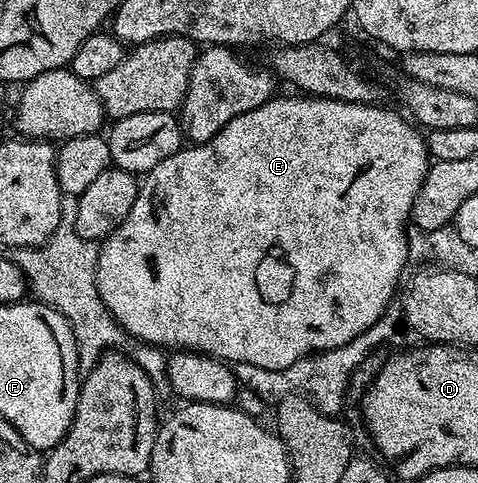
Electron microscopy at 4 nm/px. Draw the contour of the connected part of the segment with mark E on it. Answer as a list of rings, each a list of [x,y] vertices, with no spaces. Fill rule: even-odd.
[[[291,93],[291,94],[295,94],[295,95],[283,95],[283,94],[280,94],[280,95],[279,95],[279,96],[278,96],[278,97],[276,97],[276,98],[273,98],[273,99],[270,99],[270,100],[269,100],[269,101],[265,101],[265,105],[257,105],[257,109],[249,109],[249,113],[241,113],[241,117],[233,117],[233,121],[229,121],[229,125],[225,125],[225,129],[221,129],[221,133],[217,133],[217,134],[216,134],[216,135],[215,135],[215,136],[214,136],[214,137],[212,137],[212,138],[211,138],[211,139],[210,139],[210,140],[209,140],[209,141],[205,141],[205,142],[204,142],[204,143],[196,143],[196,144],[194,144],[194,145],[187,145],[187,146],[184,146],[184,147],[183,147],[183,148],[182,148],[182,149],[180,149],[180,151],[178,151],[178,153],[176,153],[176,155],[170,155],[170,156],[169,156],[169,157],[165,157],[165,161],[161,161],[161,162],[160,162],[160,163],[158,163],[158,164],[157,164],[157,166],[156,166],[156,167],[152,167],[152,168],[150,168],[150,170],[148,170],[148,171],[147,171],[147,172],[146,172],[146,174],[144,174],[144,175],[147,175],[147,176],[145,176],[145,177],[144,177],[144,176],[142,176],[142,179],[141,179],[141,182],[140,182],[140,185],[139,185],[139,192],[138,192],[138,193],[137,193],[137,201],[133,201],[133,209],[129,209],[129,217],[125,217],[125,221],[121,221],[121,225],[120,225],[120,226],[119,226],[119,228],[117,228],[117,229],[116,229],[116,230],[115,230],[115,232],[113,232],[113,233],[112,233],[112,234],[111,234],[111,235],[108,235],[108,236],[107,236],[107,238],[106,238],[106,239],[104,239],[104,240],[102,240],[102,243],[101,243],[101,246],[100,246],[100,249],[99,249],[99,260],[98,260],[98,261],[97,261],[97,289],[98,289],[98,290],[99,290],[99,292],[100,292],[100,293],[101,293],[101,301],[102,301],[102,302],[103,302],[103,304],[105,304],[105,305],[106,305],[106,307],[107,307],[107,308],[109,308],[109,310],[111,310],[111,316],[113,316],[113,318],[114,318],[114,319],[116,319],[116,321],[118,321],[118,323],[119,323],[119,325],[120,325],[120,327],[122,327],[122,328],[123,328],[123,330],[124,330],[124,332],[126,332],[126,334],[127,334],[127,335],[128,335],[128,336],[130,336],[130,338],[131,338],[131,335],[132,335],[132,337],[133,337],[133,338],[132,338],[132,340],[135,340],[135,341],[138,341],[138,342],[141,342],[141,343],[150,343],[150,344],[151,344],[151,346],[153,346],[153,347],[158,347],[158,348],[160,348],[160,349],[168,349],[168,348],[167,348],[167,347],[171,347],[171,348],[170,348],[170,349],[186,349],[186,350],[187,350],[187,351],[188,351],[188,352],[196,352],[196,353],[198,353],[198,354],[200,354],[200,355],[202,355],[202,356],[211,356],[211,357],[212,357],[212,358],[214,358],[214,359],[220,359],[220,360],[222,360],[222,361],[223,361],[223,362],[224,362],[224,363],[226,363],[226,364],[228,364],[228,365],[234,365],[234,364],[236,364],[236,363],[248,363],[248,364],[249,364],[249,365],[261,365],[261,369],[273,369],[273,370],[274,370],[274,371],[276,371],[276,370],[277,370],[277,369],[285,369],[285,368],[286,368],[286,367],[288,367],[288,366],[289,366],[289,365],[293,365],[293,361],[297,361],[297,360],[298,360],[298,359],[303,359],[303,358],[305,358],[305,356],[307,356],[307,355],[313,355],[313,354],[315,354],[315,352],[316,352],[316,351],[328,351],[328,350],[329,350],[329,349],[333,349],[333,348],[334,348],[334,347],[340,347],[340,346],[341,346],[341,345],[345,345],[345,344],[346,344],[346,343],[348,343],[348,342],[349,342],[349,341],[353,341],[353,337],[357,337],[357,336],[358,336],[358,335],[360,335],[360,334],[361,334],[361,333],[365,333],[365,329],[369,329],[369,328],[370,328],[370,327],[371,327],[371,326],[373,326],[373,324],[374,324],[374,323],[375,323],[375,322],[376,322],[376,321],[377,321],[377,320],[378,320],[378,319],[379,319],[379,318],[381,318],[381,316],[383,316],[383,315],[384,315],[384,313],[386,313],[386,312],[387,312],[387,309],[388,309],[388,307],[390,307],[390,306],[392,306],[392,303],[393,303],[393,300],[394,300],[394,299],[391,299],[391,298],[393,298],[393,297],[394,297],[394,295],[395,295],[395,290],[397,290],[397,289],[398,289],[398,287],[399,287],[399,278],[401,278],[401,277],[402,277],[402,275],[403,275],[403,266],[405,266],[405,265],[406,265],[406,263],[409,263],[409,256],[408,256],[408,254],[407,254],[407,232],[406,232],[406,230],[405,230],[405,228],[406,228],[406,227],[407,227],[407,226],[408,226],[408,223],[409,223],[409,220],[410,220],[410,217],[411,217],[411,210],[412,210],[412,209],[413,209],[413,201],[414,201],[414,200],[415,200],[415,198],[416,198],[416,197],[417,197],[417,189],[421,189],[421,181],[425,181],[425,177],[426,177],[426,176],[427,176],[427,169],[428,169],[428,166],[429,166],[429,156],[428,156],[428,153],[427,153],[427,144],[426,144],[426,142],[425,142],[425,139],[424,139],[424,136],[423,136],[423,135],[422,135],[422,134],[421,134],[421,135],[420,135],[420,136],[419,136],[419,135],[418,135],[418,133],[419,133],[419,134],[420,134],[420,132],[419,132],[419,131],[418,131],[418,130],[416,130],[416,128],[415,128],[415,127],[414,127],[414,126],[412,126],[412,124],[411,124],[411,123],[410,123],[410,122],[408,122],[408,120],[407,120],[407,119],[406,119],[406,118],[404,118],[404,116],[403,116],[403,115],[402,115],[402,114],[400,114],[400,115],[401,115],[401,116],[399,116],[399,115],[398,115],[398,113],[397,113],[397,112],[395,112],[395,111],[390,111],[390,109],[389,109],[389,108],[387,108],[387,105],[376,105],[376,104],[373,104],[373,103],[370,103],[370,104],[369,104],[369,105],[357,105],[357,104],[356,104],[356,103],[350,103],[350,102],[349,102],[349,101],[337,101],[337,100],[336,100],[336,99],[321,99],[321,98],[319,98],[319,96],[318,96],[318,95],[309,95],[309,94],[306,94],[306,93]]]

